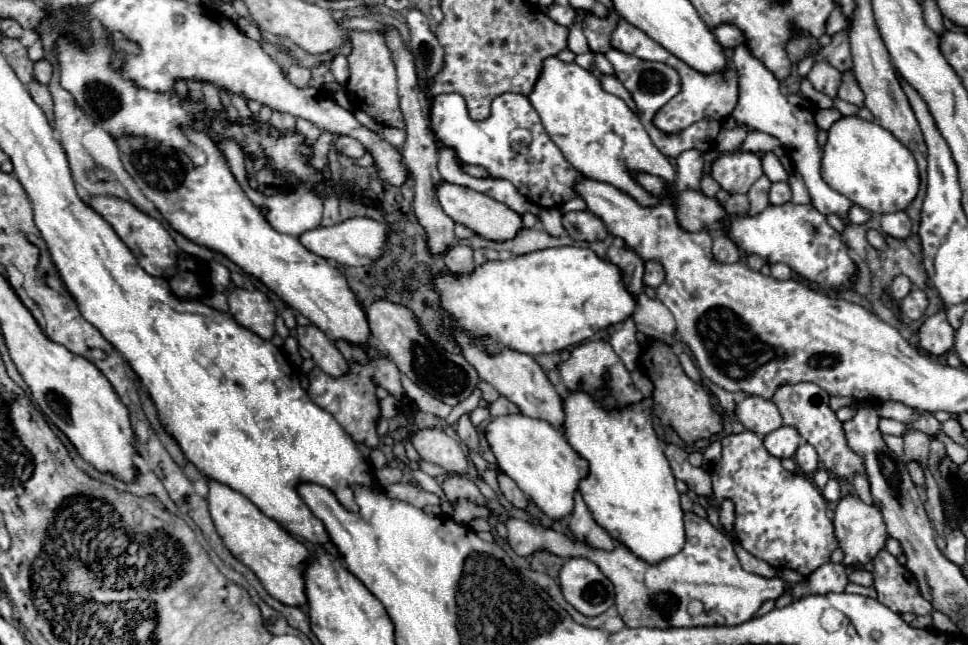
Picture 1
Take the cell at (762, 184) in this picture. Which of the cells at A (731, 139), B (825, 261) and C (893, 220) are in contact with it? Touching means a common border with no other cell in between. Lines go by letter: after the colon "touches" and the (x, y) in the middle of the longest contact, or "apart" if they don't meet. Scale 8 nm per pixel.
A: apart
B: touches (760, 212)
C: apart

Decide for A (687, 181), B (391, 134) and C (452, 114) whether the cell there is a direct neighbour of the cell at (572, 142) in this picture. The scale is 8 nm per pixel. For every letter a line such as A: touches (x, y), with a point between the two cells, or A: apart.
A: touches (675, 176)
B: apart
C: touches (551, 139)

